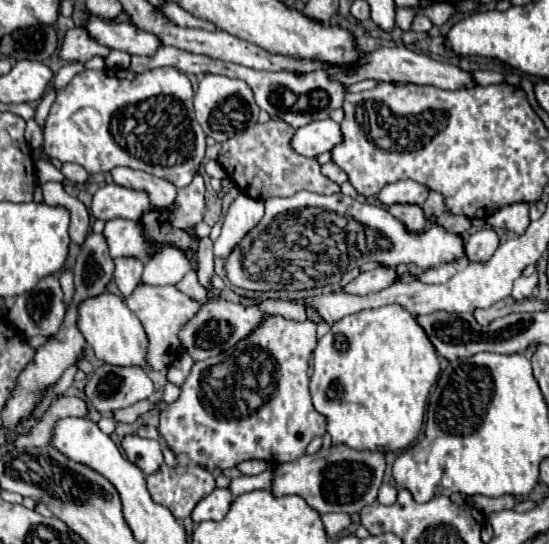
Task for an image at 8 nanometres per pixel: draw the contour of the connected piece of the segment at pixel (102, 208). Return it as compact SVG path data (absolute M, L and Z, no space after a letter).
M109 183L97 189L91 203L91 213L97 219L133 219L139 221L149 211L149 193L137 191L129 187L121 187L117 183Z

